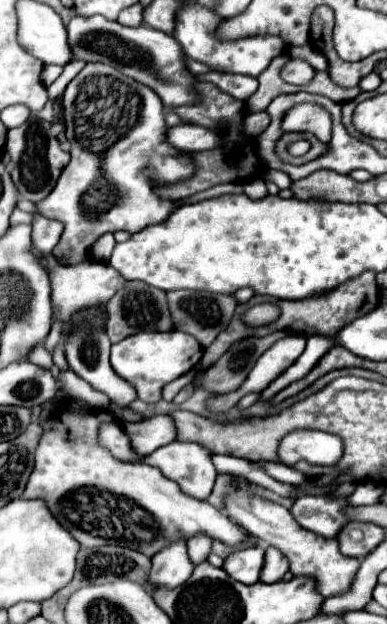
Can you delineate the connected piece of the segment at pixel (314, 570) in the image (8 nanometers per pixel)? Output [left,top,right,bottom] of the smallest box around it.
[224,476,360,596]

